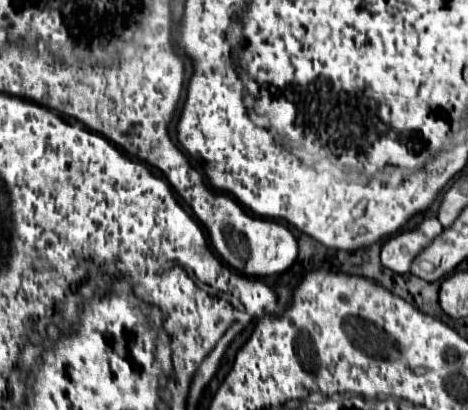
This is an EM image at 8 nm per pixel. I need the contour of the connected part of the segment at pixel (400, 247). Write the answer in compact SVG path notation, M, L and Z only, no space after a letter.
M426 216L422 224L412 232L402 232L382 246L382 266L396 274L410 274L412 260L426 248L434 238L442 234L442 224Z

